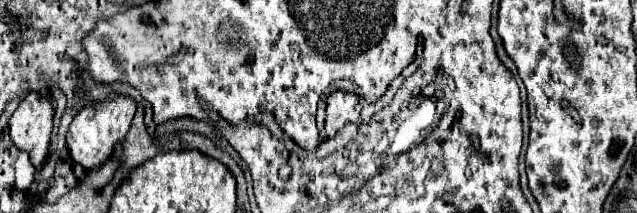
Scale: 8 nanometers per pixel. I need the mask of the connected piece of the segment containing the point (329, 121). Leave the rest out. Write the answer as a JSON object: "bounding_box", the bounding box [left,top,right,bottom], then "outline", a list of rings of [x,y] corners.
{"bounding_box":[325,90,359,137],"outline":[[[339,90],[327,99],[327,119],[325,119],[325,131],[329,131],[329,137],[335,137],[345,125],[353,123],[359,119],[359,107],[353,103],[358,103],[359,96],[353,93]]]}

